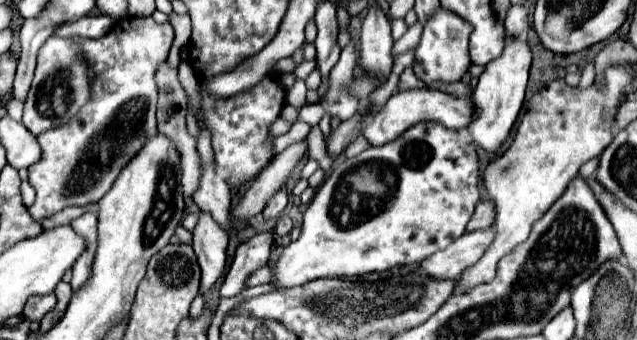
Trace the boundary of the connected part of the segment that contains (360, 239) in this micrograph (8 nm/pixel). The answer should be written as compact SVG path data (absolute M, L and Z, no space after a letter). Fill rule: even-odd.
M417 122L399 138L383 146L371 146L359 156L347 158L333 168L303 216L299 240L289 244L279 256L275 280L271 284L281 290L317 278L351 278L391 270L395 266L419 264L431 254L445 250L465 232L477 202L479 158L475 146L463 142L457 130L443 128L439 122Z

